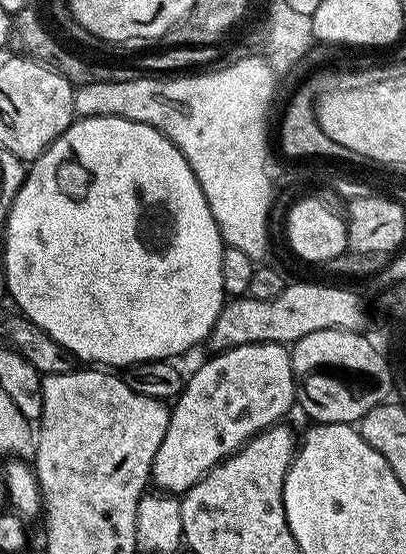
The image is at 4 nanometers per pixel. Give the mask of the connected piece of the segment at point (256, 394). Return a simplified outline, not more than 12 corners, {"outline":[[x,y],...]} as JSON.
{"outline":[[286,344],[216,352],[170,406],[151,481],[188,493],[296,404]]}

